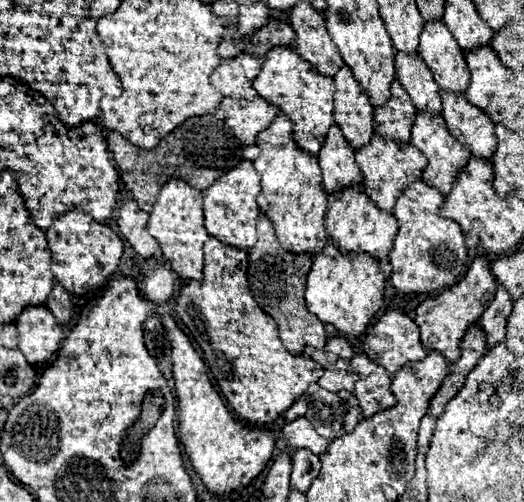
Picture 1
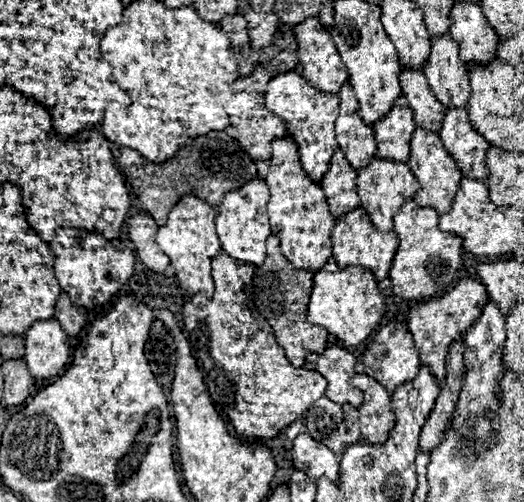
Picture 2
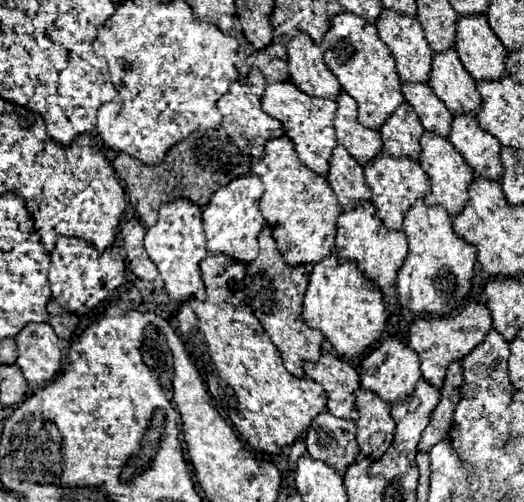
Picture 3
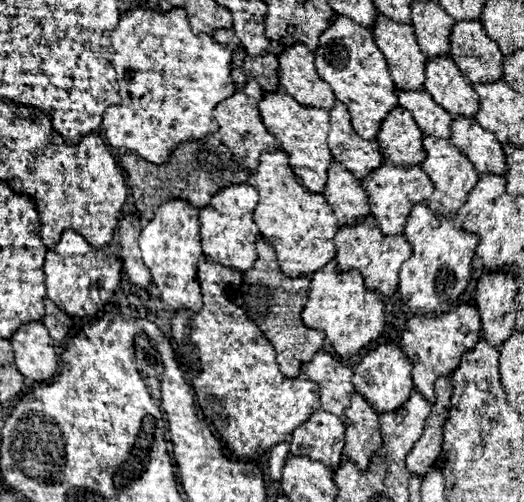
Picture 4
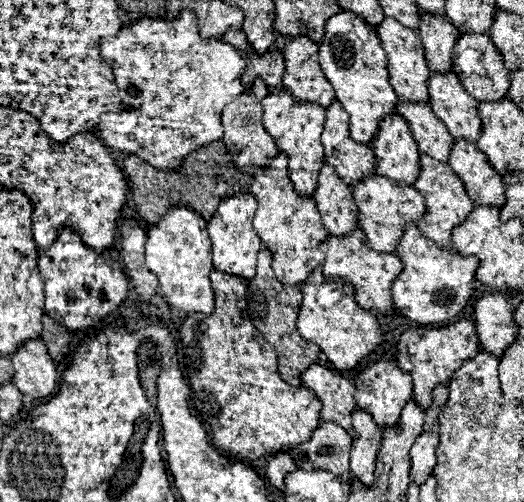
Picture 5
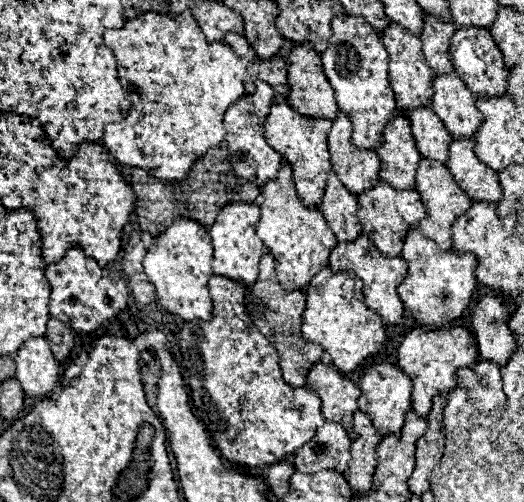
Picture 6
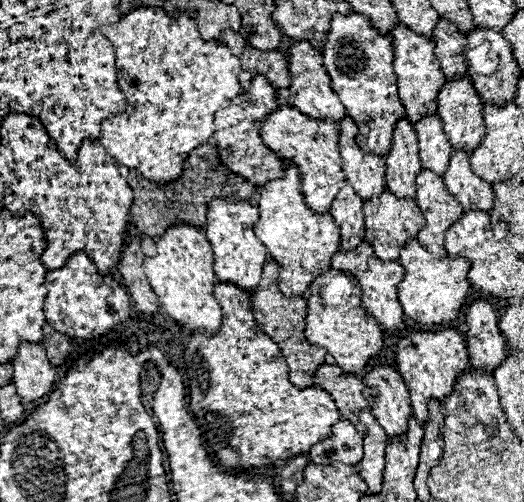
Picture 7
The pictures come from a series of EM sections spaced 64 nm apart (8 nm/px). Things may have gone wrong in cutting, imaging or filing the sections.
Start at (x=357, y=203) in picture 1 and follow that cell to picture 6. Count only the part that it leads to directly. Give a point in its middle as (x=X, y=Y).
(x=381, y=276)

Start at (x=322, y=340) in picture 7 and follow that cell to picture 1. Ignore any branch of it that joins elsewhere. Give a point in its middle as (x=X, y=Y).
(x=345, y=291)

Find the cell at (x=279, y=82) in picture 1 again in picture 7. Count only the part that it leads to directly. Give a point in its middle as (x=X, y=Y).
(x=313, y=147)

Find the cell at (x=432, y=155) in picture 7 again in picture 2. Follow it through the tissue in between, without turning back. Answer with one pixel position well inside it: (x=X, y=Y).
(x=427, y=112)

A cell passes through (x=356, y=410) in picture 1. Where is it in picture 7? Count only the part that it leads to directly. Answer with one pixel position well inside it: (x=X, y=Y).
(x=347, y=446)

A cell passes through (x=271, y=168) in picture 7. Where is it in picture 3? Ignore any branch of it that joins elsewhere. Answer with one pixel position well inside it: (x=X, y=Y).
(x=249, y=127)

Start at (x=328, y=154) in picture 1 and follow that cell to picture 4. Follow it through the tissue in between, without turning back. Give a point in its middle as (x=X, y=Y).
(x=344, y=192)

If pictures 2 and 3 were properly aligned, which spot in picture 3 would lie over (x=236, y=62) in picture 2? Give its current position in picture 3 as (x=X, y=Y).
(x=232, y=57)

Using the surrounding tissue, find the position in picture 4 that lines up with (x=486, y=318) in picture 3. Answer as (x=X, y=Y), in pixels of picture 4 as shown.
(x=480, y=310)

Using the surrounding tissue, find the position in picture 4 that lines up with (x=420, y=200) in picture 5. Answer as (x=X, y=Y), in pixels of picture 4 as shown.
(x=427, y=185)

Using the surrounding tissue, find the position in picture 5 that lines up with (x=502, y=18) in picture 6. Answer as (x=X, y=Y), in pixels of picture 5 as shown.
(x=502, y=28)

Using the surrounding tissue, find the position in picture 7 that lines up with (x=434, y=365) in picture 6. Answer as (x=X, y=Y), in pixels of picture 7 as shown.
(x=432, y=360)

